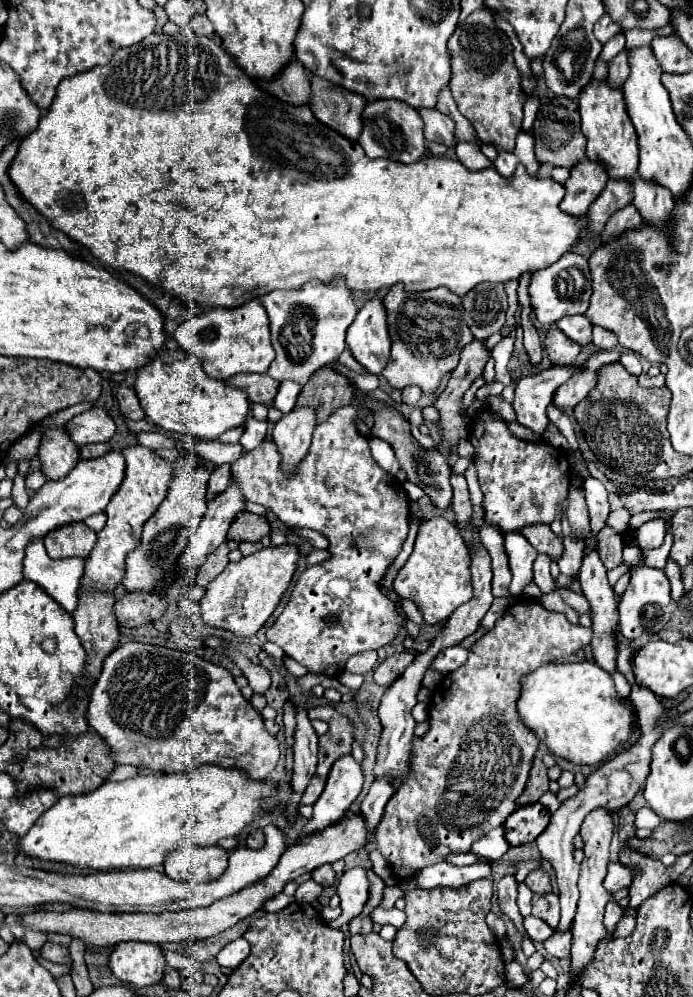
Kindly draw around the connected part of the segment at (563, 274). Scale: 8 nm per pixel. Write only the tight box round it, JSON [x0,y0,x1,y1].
[530,252,590,326]

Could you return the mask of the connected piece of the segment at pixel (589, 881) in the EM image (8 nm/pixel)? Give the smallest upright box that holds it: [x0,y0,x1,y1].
[570,808,614,980]

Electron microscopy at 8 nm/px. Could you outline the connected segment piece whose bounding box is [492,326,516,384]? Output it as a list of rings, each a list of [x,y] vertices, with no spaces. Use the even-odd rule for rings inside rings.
[[[516,326],[512,330],[512,334],[504,340],[500,340],[494,350],[492,350],[492,358],[496,360],[496,376],[494,380],[496,382],[502,382],[502,384],[510,384],[510,372],[508,372],[508,360],[510,360],[510,354],[512,354],[512,346],[514,346],[514,332],[516,332]]]

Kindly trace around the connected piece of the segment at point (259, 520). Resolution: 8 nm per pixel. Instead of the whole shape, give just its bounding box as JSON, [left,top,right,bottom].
[226,512,270,540]

